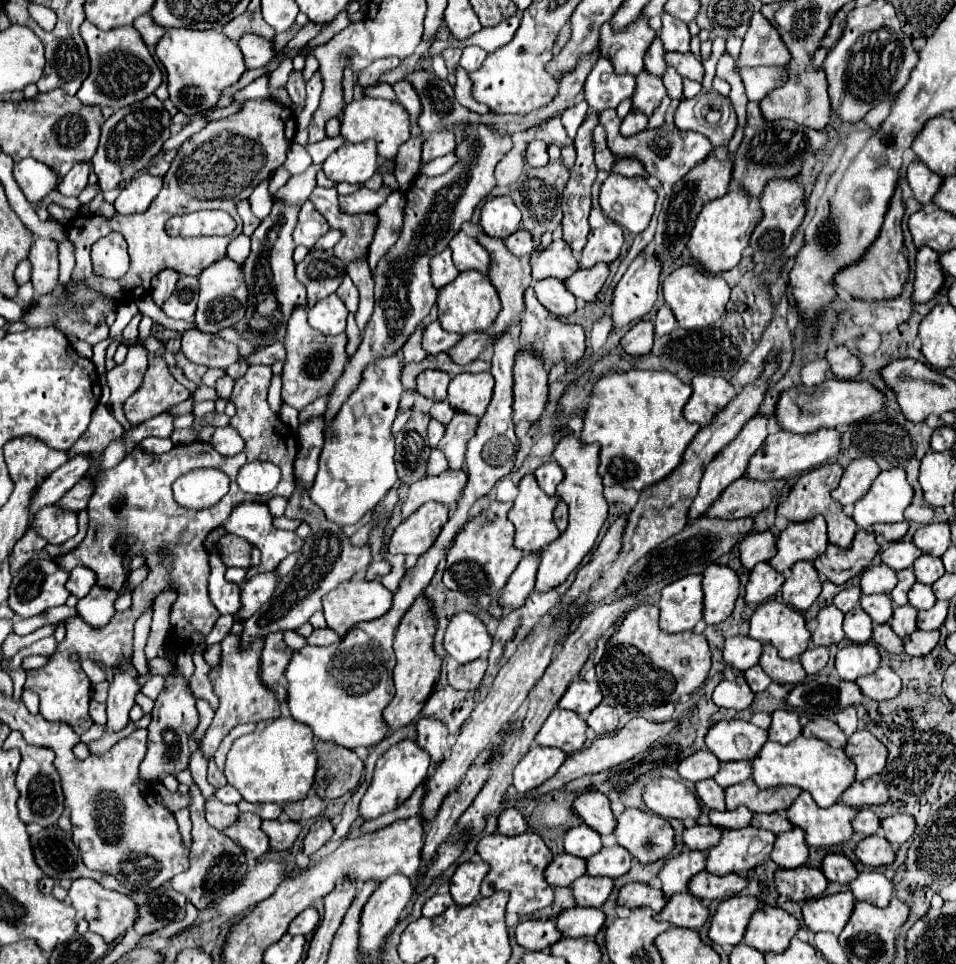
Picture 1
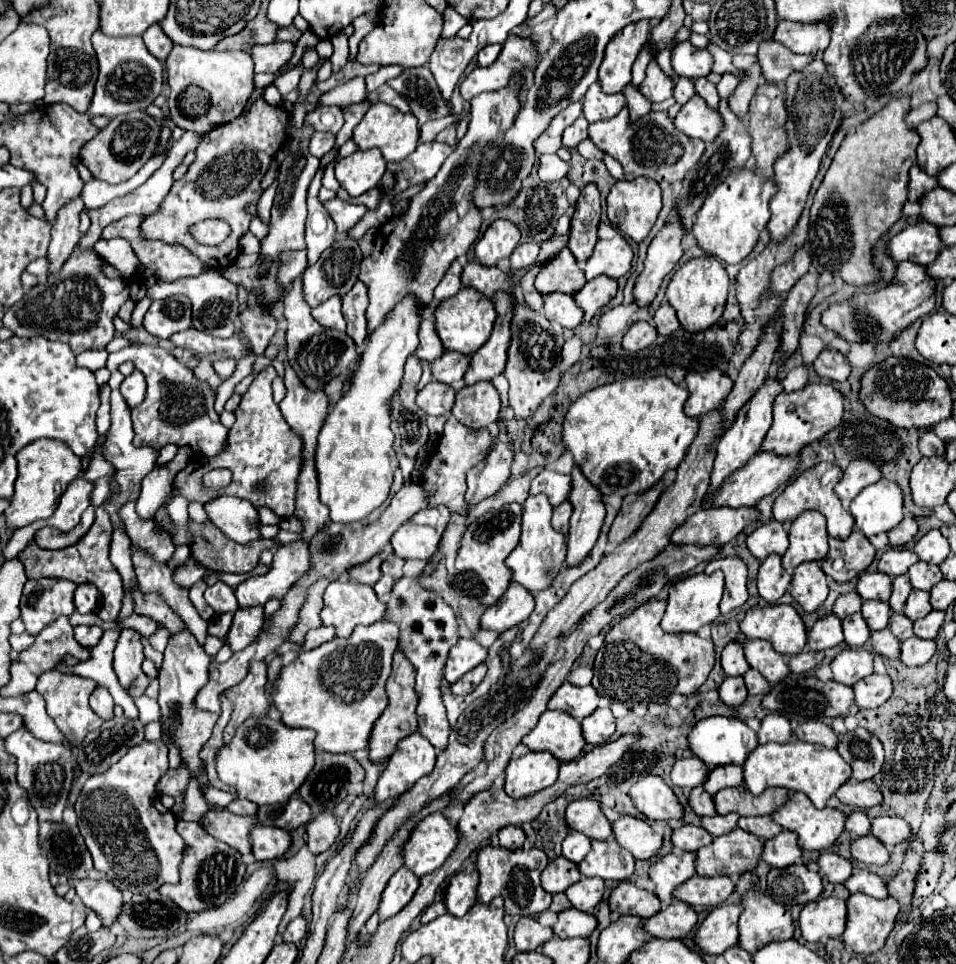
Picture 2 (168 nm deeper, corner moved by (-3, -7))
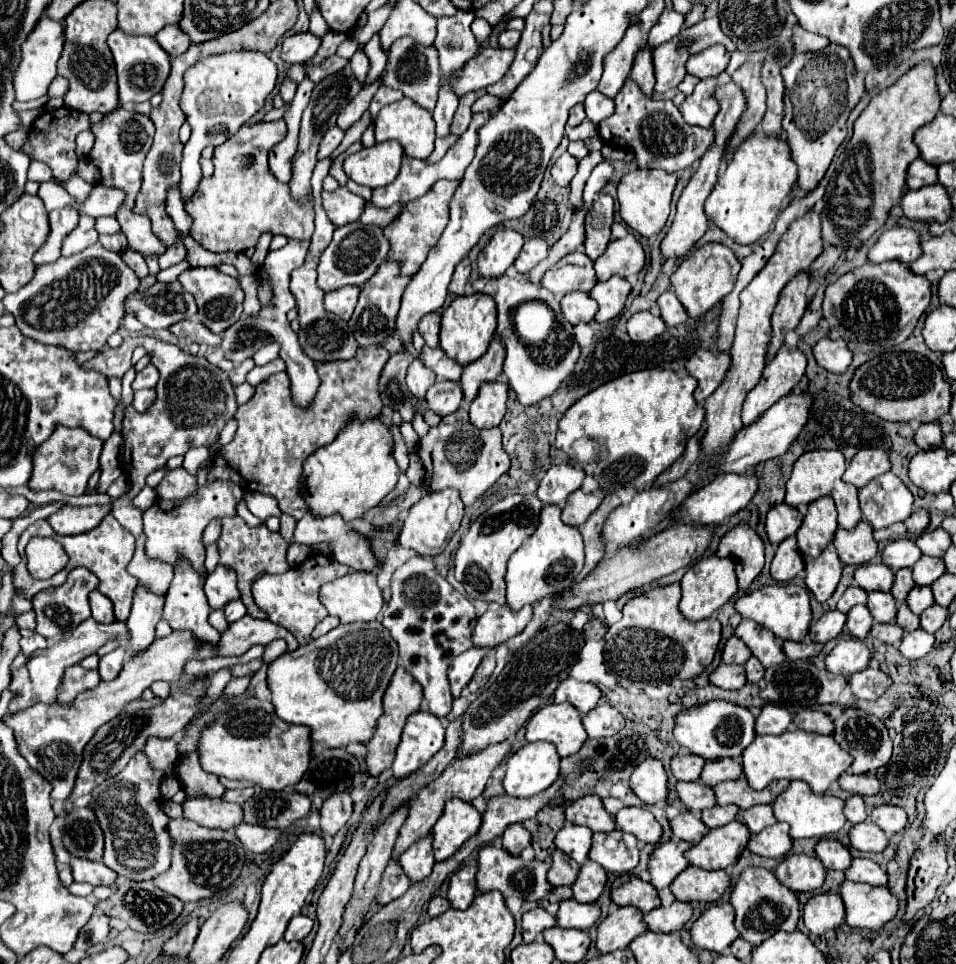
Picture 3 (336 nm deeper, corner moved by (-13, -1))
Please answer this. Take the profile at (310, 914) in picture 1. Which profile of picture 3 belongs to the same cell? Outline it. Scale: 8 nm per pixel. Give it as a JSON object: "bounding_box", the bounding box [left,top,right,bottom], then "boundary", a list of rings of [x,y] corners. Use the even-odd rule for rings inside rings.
{"bounding_box":[284,913,314,941],"boundary":[[[300,913],[300,915],[296,915],[290,921],[290,925],[288,925],[286,933],[284,933],[284,939],[288,939],[288,941],[302,941],[312,931],[312,925],[314,925],[314,921]]]}

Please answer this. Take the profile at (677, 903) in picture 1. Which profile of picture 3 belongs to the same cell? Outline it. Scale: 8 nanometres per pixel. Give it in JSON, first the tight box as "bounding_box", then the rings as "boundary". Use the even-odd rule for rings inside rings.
{"bounding_box":[644,901,694,933],"boundary":[[[674,901],[670,907],[658,907],[644,915],[644,921],[654,933],[678,933],[692,917],[694,907],[684,901]]]}

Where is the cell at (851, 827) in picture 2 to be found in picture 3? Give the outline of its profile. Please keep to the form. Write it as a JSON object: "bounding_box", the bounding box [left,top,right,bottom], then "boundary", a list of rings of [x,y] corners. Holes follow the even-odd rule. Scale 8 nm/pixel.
{"bounding_box":[844,795,868,825],"boundary":[[[852,795],[852,797],[846,801],[844,815],[846,815],[846,819],[848,819],[852,825],[858,825],[858,823],[866,821],[868,813],[866,813],[864,799],[862,799],[862,797],[856,797],[856,795]]]}

